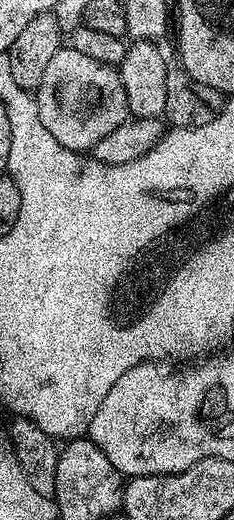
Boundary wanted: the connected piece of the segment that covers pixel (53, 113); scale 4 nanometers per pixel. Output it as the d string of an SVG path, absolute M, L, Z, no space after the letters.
M63 47L52 55L48 67L44 70L44 79L36 90L38 110L40 111L40 123L52 131L56 143L60 143L66 149L75 151L90 151L104 135L116 131L116 127L123 125L128 120L130 108L124 95L124 83L122 74L113 65L105 65L88 55L80 55L80 51L69 47Z

